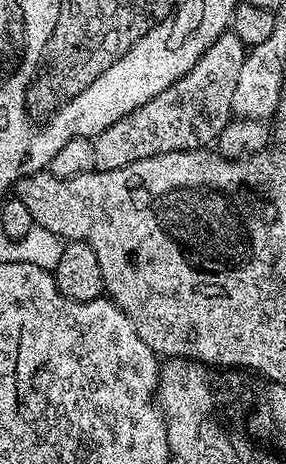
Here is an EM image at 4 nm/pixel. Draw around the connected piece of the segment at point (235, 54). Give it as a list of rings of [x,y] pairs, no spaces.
[[[226,29],[219,38],[208,47],[199,57],[199,61],[175,85],[163,89],[159,97],[151,97],[147,105],[139,105],[131,113],[119,117],[113,125],[103,129],[92,140],[95,153],[94,168],[99,171],[111,169],[123,169],[123,165],[131,165],[135,161],[143,161],[143,157],[155,157],[159,153],[171,153],[172,151],[190,151],[196,147],[208,148],[216,140],[219,132],[229,124],[233,106],[231,97],[235,97],[235,85],[239,82],[239,69],[243,69],[243,61],[247,54],[247,48],[243,41],[231,29]]]

